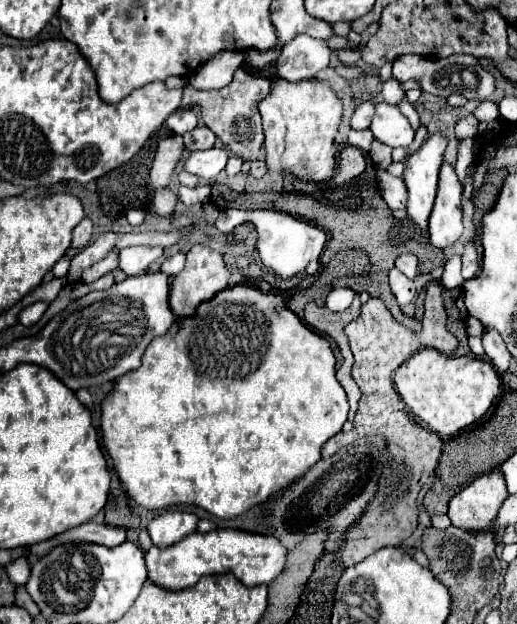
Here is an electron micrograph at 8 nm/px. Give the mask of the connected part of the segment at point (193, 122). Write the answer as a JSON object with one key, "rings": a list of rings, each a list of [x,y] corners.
{"rings":[[[176,109],[166,121],[164,121],[164,127],[168,127],[170,131],[174,133],[180,133],[184,135],[186,131],[194,129],[198,125],[198,117],[194,115],[192,109]]]}

